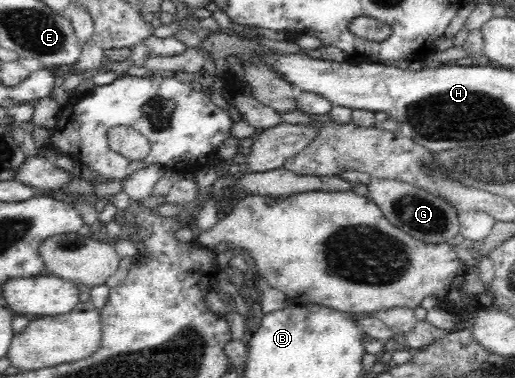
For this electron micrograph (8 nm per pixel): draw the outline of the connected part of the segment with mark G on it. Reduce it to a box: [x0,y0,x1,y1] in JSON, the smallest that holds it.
[366,178,459,244]

